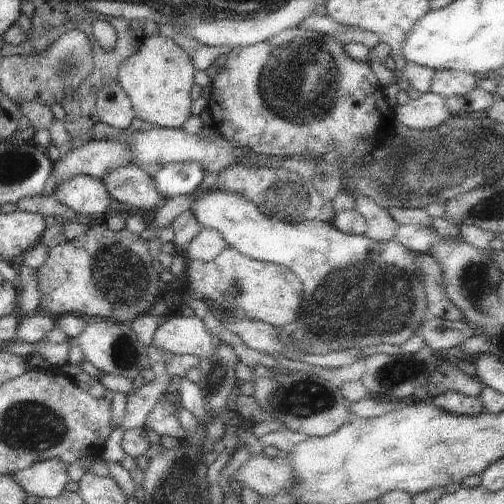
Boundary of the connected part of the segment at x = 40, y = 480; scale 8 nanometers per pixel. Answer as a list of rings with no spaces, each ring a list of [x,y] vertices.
[[[44,460],[14,472],[13,478],[32,496],[56,498],[69,483],[68,467],[62,460]]]

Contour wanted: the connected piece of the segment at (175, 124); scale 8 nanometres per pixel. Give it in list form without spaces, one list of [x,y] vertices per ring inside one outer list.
[[[148,36],[138,52],[119,62],[116,81],[130,98],[136,117],[146,125],[180,129],[192,114],[190,88],[193,88],[194,72],[192,60],[174,44],[174,39]]]

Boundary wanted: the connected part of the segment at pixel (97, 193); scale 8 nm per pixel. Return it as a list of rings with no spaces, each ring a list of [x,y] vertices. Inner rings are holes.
[[[89,175],[74,176],[70,182],[62,184],[56,180],[53,196],[76,214],[103,218],[100,214],[108,208],[108,192],[104,182]]]

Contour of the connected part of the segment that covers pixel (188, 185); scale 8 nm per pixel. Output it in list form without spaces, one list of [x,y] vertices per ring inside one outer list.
[[[196,162],[171,163],[152,172],[155,189],[168,198],[191,194],[204,176],[204,168]]]

